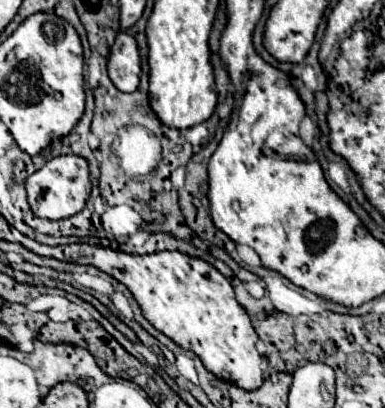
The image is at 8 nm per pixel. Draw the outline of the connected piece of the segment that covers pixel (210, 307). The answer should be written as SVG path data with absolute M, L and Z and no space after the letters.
M33 242L33 252L41 254L41 256L53 256L59 260L75 262L75 264L89 264L89 266L95 266L95 268L107 272L109 276L113 276L115 280L119 280L121 284L125 284L129 288L133 298L139 302L143 316L159 332L163 332L167 338L171 338L181 348L195 352L201 358L201 362L205 364L205 368L209 372L213 372L217 378L233 382L245 390L255 390L261 386L261 382L263 382L263 358L255 348L257 334L251 326L247 312L235 300L235 292L233 292L229 280L209 262L181 254L181 252L169 252L169 250L139 256L139 254L125 254L125 252L117 252L117 250L103 248L103 246L91 246L91 244L43 246L39 242Z

